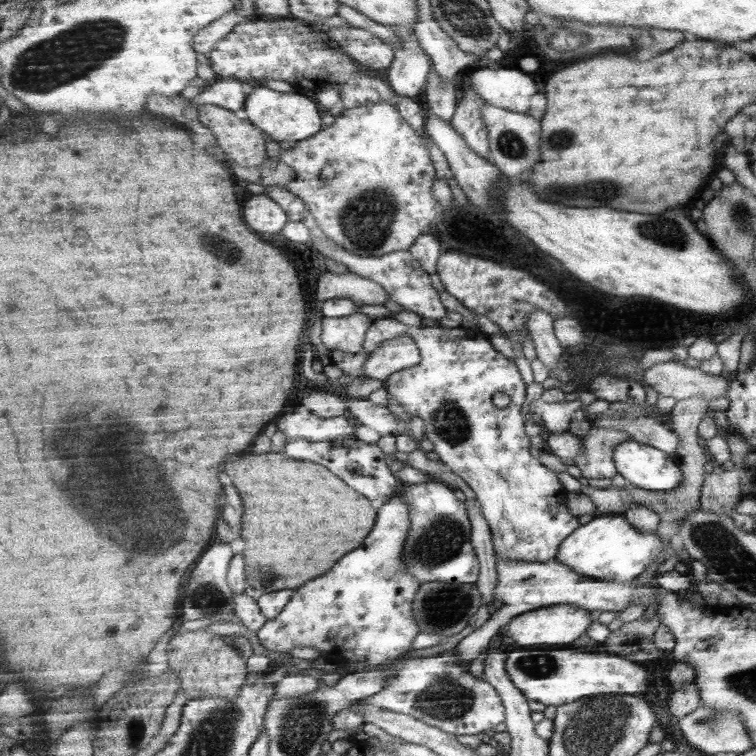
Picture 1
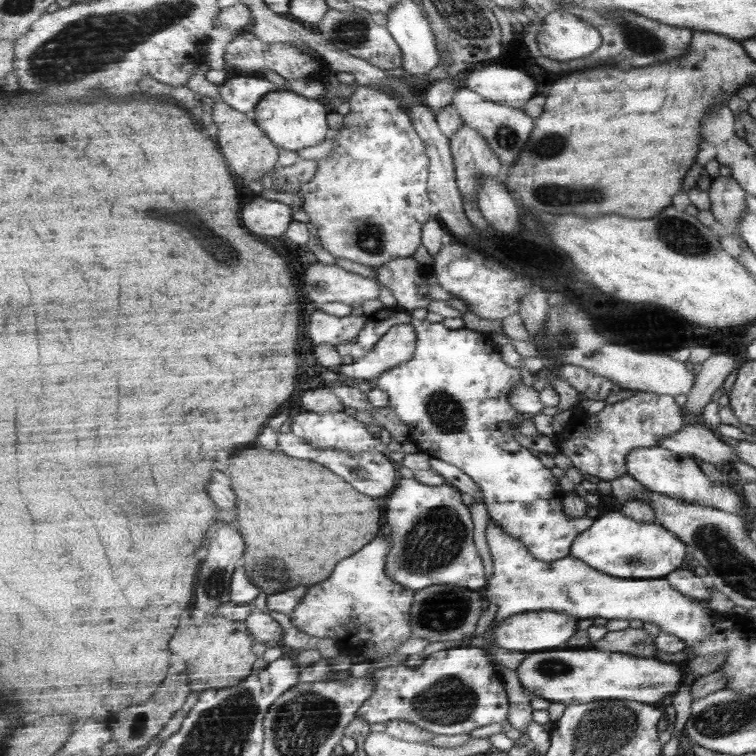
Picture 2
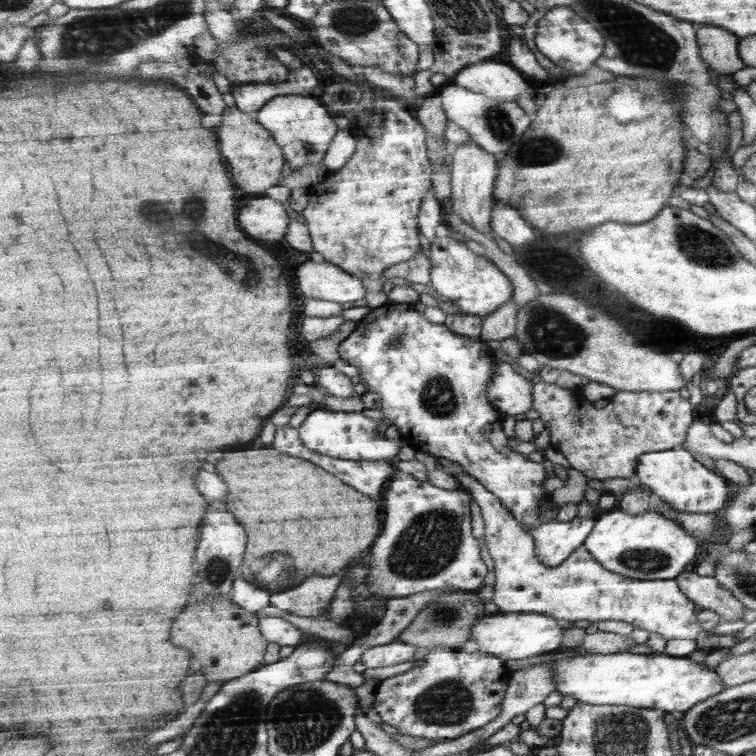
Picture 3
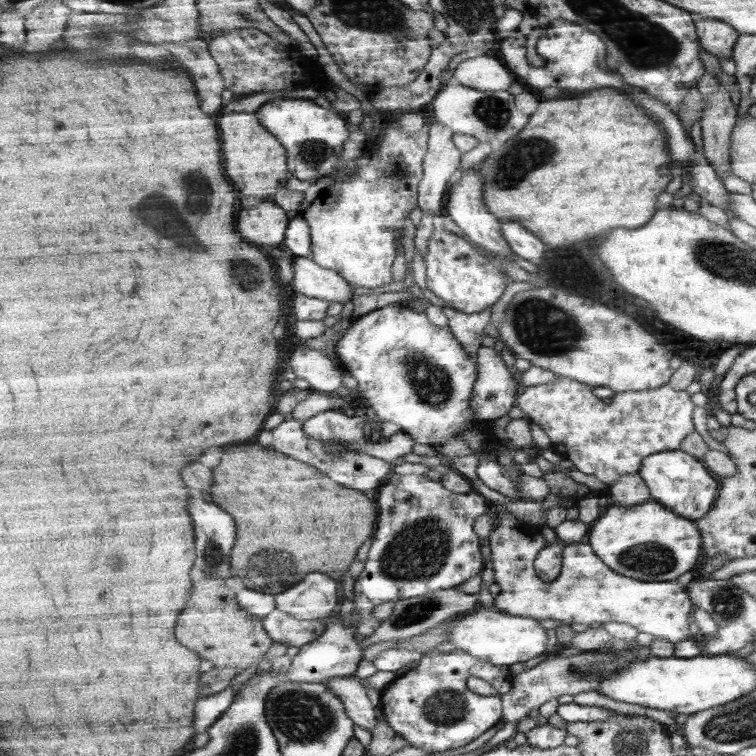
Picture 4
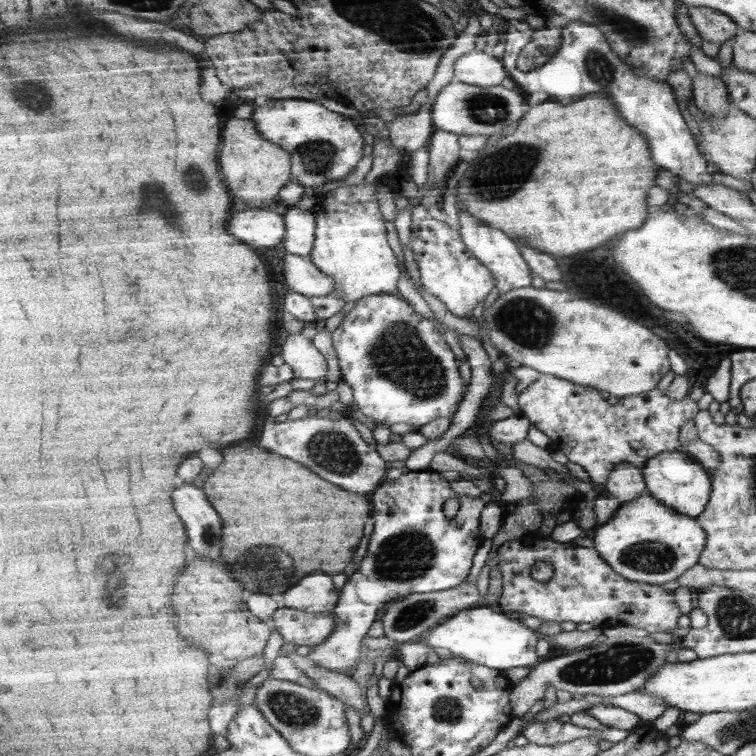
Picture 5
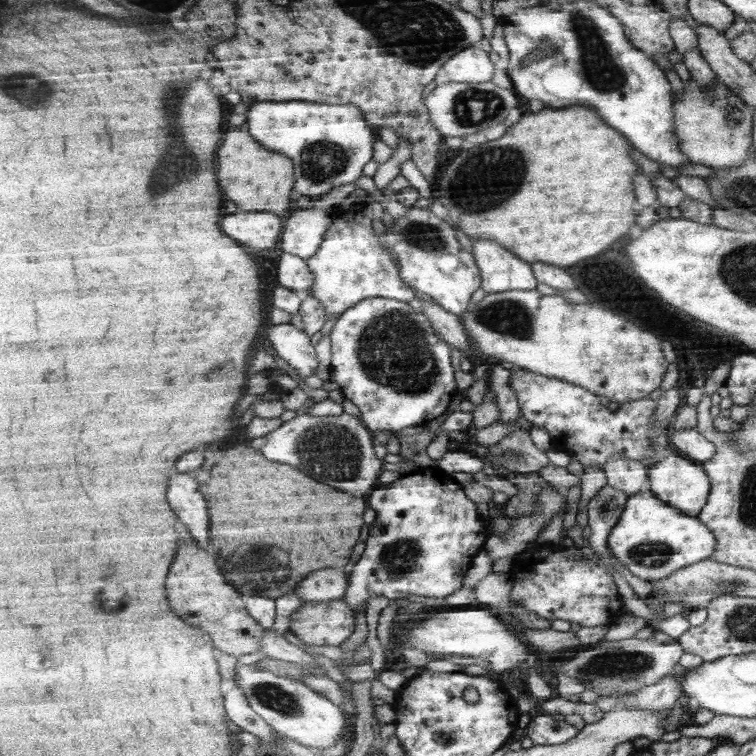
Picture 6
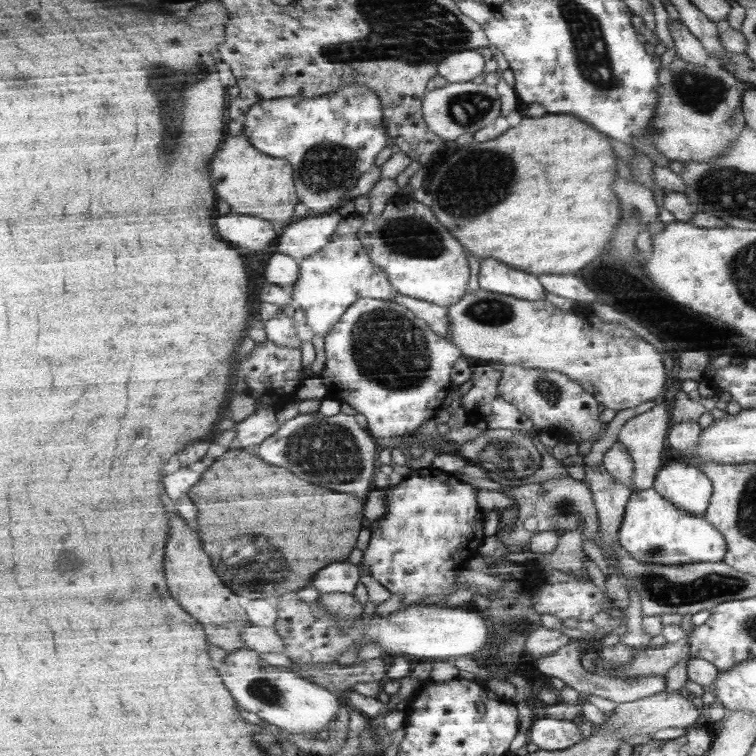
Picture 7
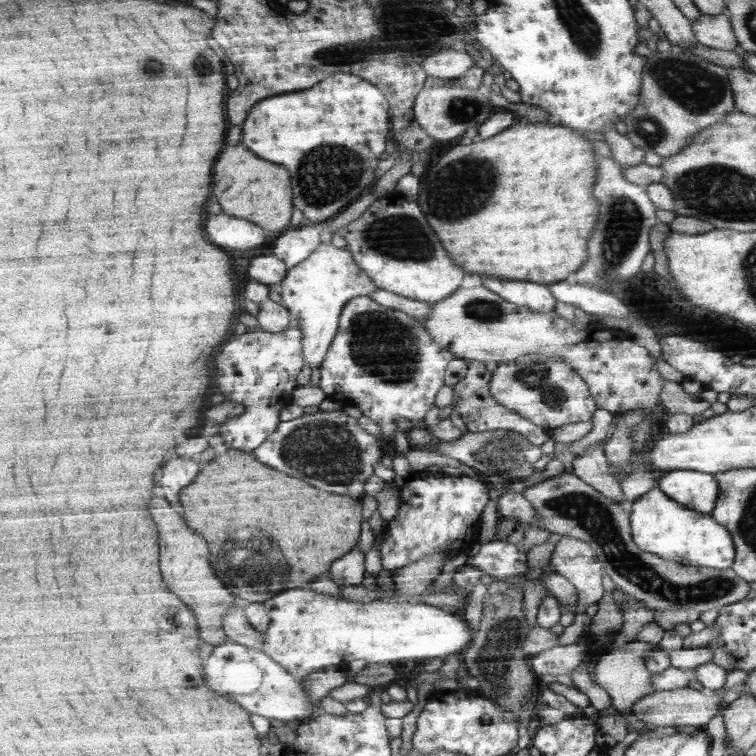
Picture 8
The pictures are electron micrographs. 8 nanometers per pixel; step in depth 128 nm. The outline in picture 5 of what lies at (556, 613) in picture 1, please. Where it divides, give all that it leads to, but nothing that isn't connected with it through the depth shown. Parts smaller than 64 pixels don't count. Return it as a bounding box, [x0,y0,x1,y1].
[423,606,541,671]

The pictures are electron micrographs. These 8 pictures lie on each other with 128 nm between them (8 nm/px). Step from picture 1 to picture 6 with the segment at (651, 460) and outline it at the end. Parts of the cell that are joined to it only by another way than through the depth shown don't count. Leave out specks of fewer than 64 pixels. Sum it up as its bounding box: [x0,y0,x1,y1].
[648,450,712,517]

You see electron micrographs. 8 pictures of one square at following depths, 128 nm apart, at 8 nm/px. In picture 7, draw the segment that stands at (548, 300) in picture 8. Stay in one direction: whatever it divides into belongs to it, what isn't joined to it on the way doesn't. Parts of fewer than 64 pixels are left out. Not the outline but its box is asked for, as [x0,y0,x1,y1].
[479,258,548,300]

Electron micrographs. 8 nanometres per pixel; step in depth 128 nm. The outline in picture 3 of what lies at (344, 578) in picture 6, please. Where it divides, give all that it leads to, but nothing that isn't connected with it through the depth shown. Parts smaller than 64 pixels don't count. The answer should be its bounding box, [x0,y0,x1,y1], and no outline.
[271,574,343,616]

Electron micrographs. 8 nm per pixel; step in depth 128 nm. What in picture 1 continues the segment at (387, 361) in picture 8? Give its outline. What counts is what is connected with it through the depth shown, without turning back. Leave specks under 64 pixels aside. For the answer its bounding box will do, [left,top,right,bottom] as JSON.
[331,315,582,562]

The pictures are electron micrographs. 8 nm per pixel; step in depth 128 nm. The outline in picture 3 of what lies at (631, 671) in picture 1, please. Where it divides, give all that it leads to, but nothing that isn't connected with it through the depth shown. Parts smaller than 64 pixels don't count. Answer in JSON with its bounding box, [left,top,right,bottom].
[551,653,726,715]

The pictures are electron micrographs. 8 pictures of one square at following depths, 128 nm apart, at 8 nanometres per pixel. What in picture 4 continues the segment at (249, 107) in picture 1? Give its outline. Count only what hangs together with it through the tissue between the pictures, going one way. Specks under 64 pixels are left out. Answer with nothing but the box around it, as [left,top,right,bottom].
[256,99,351,183]

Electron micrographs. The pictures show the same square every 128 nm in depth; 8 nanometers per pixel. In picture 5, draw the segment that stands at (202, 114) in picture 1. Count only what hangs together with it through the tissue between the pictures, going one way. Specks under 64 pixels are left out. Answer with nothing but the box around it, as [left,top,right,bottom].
[221,118,294,209]

